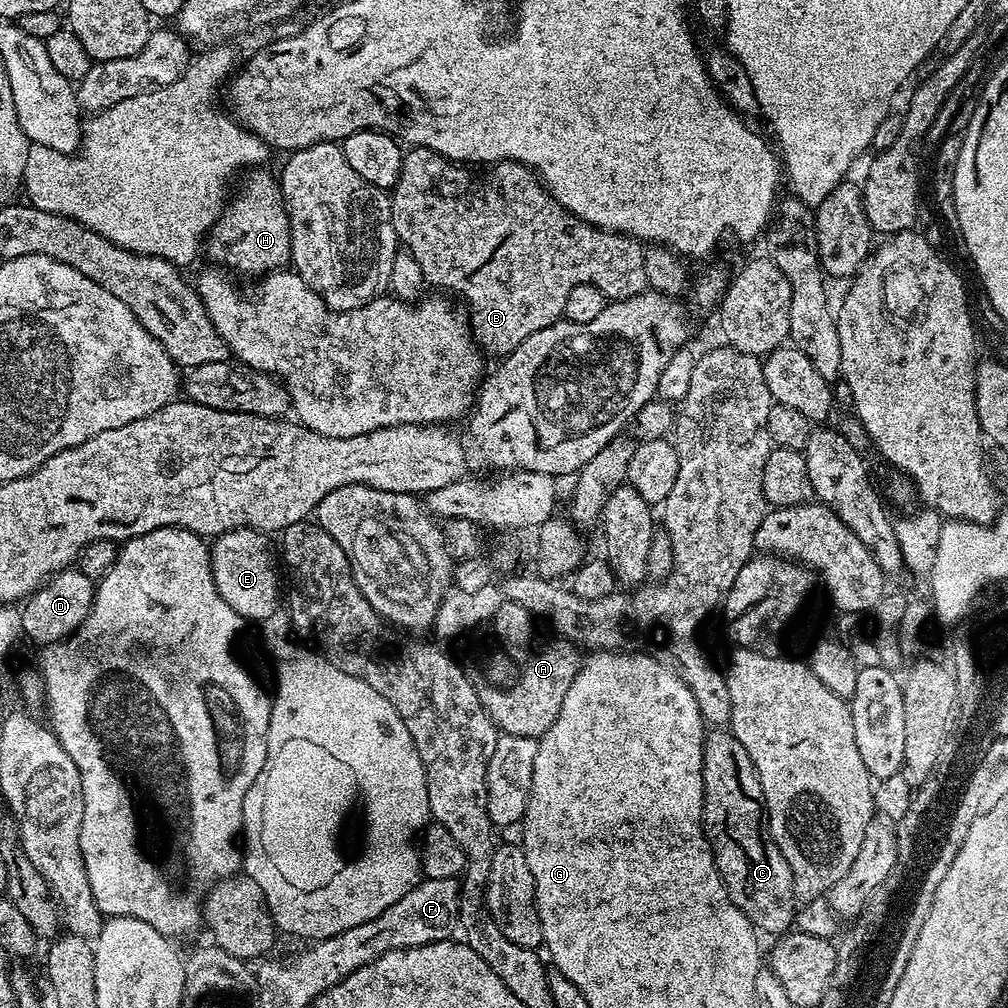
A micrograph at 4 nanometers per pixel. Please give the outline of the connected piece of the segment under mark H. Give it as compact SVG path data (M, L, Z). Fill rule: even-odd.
M248 170L239 177L240 189L233 196L231 193L206 237L206 252L208 248L208 256L212 259L209 261L233 273L245 272L248 276L256 277L283 269L292 258L290 222L279 179L273 173L271 176L268 172L260 171L264 170Z

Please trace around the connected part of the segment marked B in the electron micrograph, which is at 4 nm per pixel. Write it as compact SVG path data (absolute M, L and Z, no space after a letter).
M412 146L404 152L400 177L390 190L390 199L392 202L392 225L396 231L397 241L403 247L408 248L410 254L414 254L418 266L422 266L425 281L431 287L432 284L436 287L433 289L443 290L453 297L464 295L464 300L468 303L466 316L470 321L472 335L476 343L480 345L485 353L491 354L493 352L496 358L507 356L522 342L526 342L526 338L530 338L530 334L555 324L557 320L561 319L566 306L566 294L570 294L570 290L574 290L574 286L582 286L583 284L600 286L602 294L607 296L609 301L613 301L619 300L625 295L626 289L620 285L624 280L624 276L628 280L636 279L640 286L647 285L645 263L643 261L645 245L641 241L637 240L635 236L623 236L621 232L608 232L605 228L596 228L592 224L586 223L585 220L578 219L573 212L567 212L552 197L552 193L544 187L540 177L525 164L518 164L515 160L502 160L498 164L481 168L461 166L459 163L447 160L445 156L439 156L434 150L423 146Z

